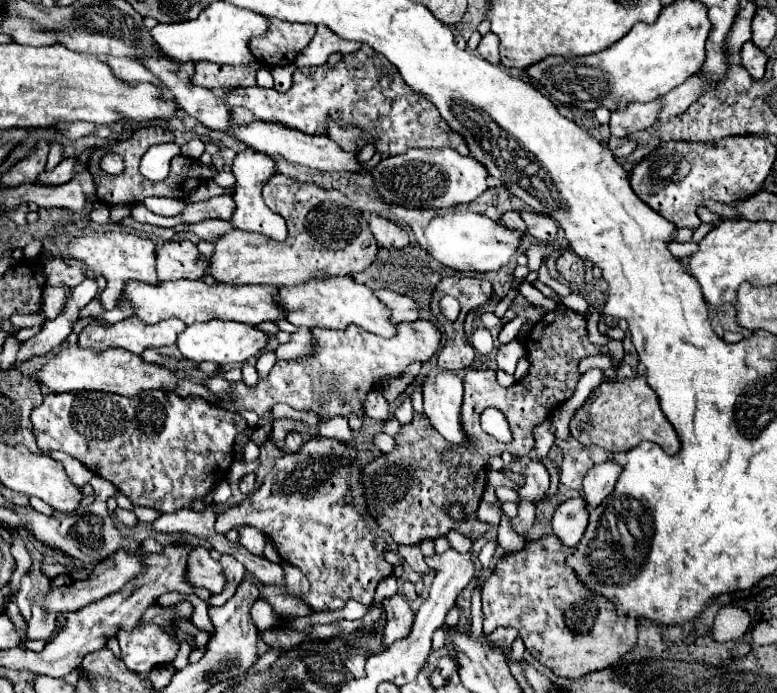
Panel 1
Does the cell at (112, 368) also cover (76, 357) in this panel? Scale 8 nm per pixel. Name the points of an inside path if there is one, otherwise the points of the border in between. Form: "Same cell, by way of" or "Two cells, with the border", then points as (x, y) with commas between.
Same cell, by way of (90, 371)

